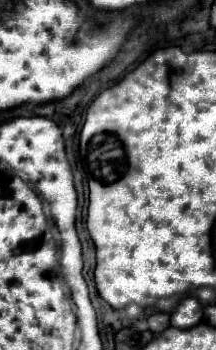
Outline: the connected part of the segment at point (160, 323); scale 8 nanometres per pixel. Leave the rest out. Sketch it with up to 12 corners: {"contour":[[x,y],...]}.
{"contour":[[153,313],[147,319],[153,333],[169,327],[167,313]]}

